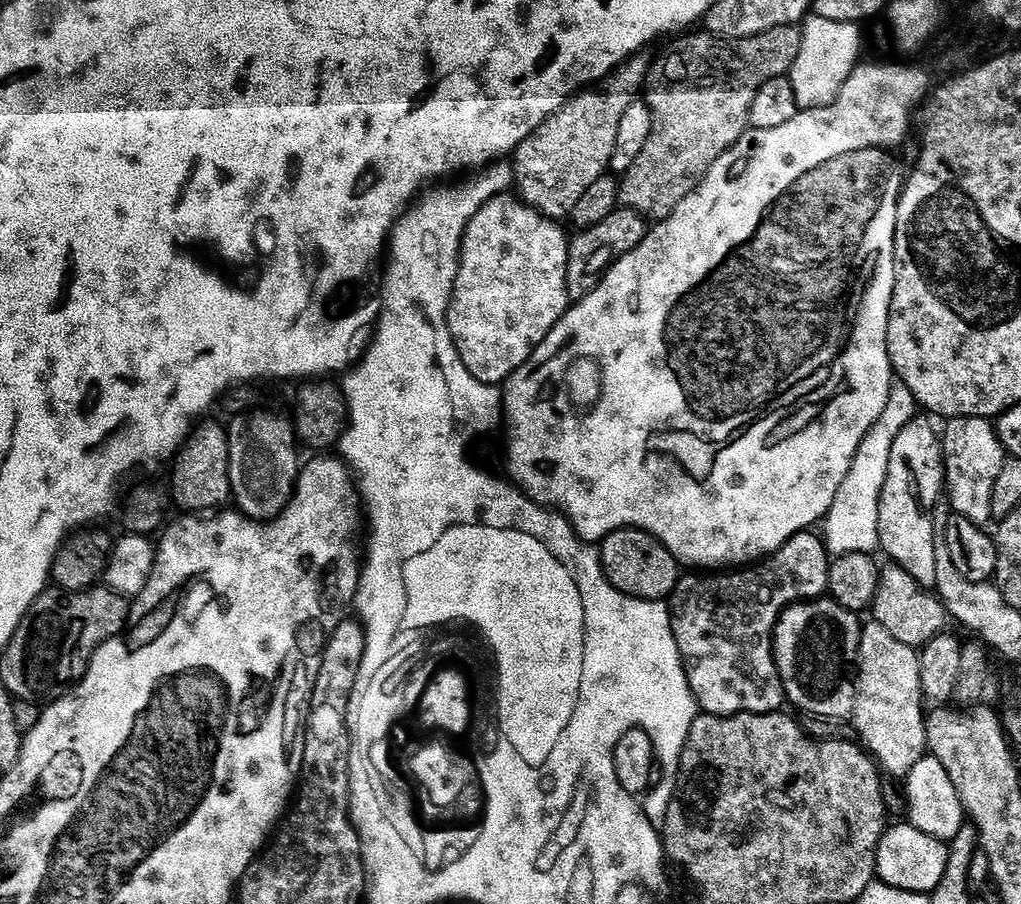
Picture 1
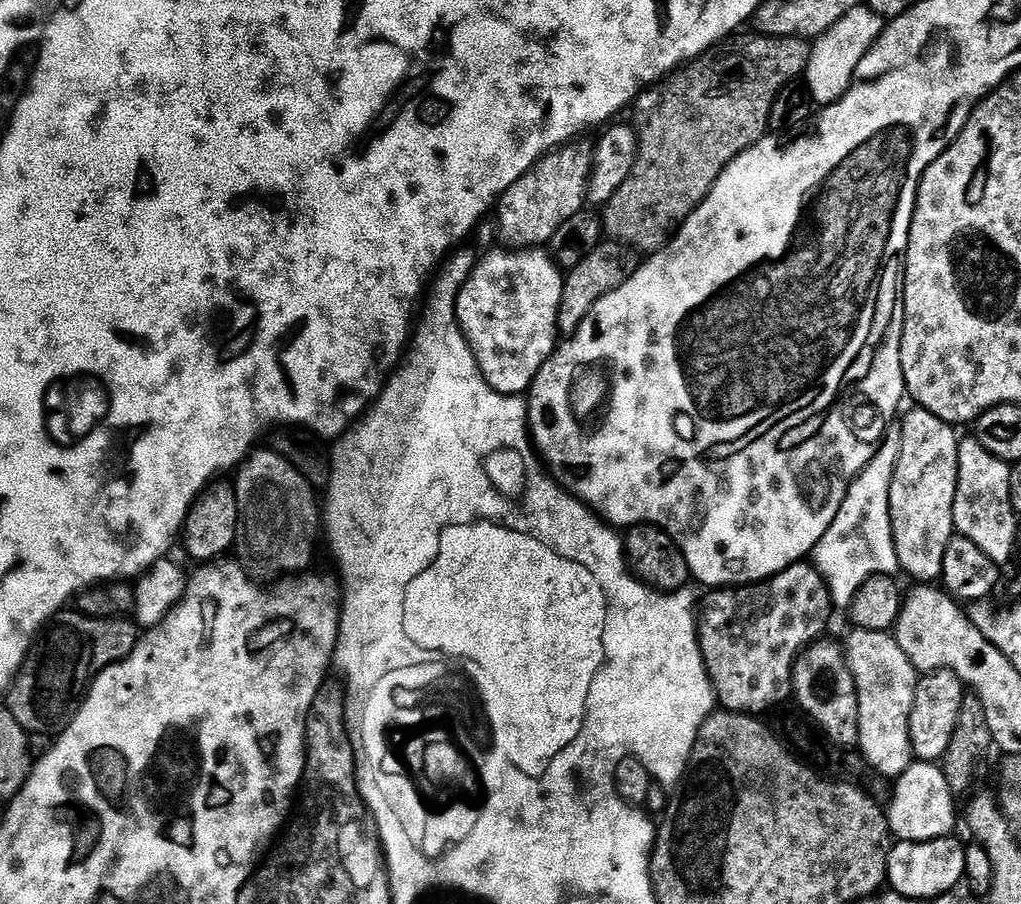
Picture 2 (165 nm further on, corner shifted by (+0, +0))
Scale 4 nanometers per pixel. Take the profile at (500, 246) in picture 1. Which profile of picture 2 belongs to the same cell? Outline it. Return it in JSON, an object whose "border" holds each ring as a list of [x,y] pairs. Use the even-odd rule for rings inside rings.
{"border":[[[543,247],[517,249],[511,252],[508,248],[496,248],[486,253],[456,293],[456,322],[464,331],[486,382],[504,396],[527,393],[540,367],[555,352],[556,323],[566,279]]]}

